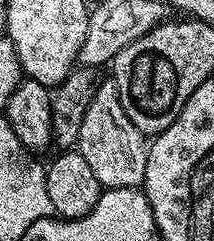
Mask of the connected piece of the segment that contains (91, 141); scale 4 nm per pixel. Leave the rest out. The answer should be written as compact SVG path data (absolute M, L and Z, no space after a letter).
M105 77L98 82L95 97L91 97L91 105L87 105L87 117L83 117L83 129L79 129L76 150L81 152L83 161L91 165L91 173L95 173L102 188L140 188L144 184L147 139L135 125L131 125L131 117L123 113L112 78Z

